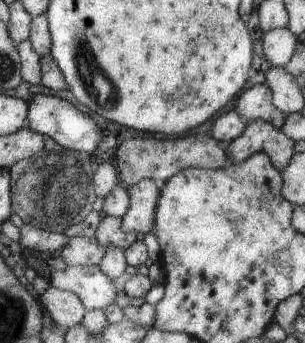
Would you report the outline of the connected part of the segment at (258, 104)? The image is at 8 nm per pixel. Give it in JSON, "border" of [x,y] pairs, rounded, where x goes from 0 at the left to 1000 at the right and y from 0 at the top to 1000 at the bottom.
{"border":[[[869,242],[800,262],[774,286],[767,321],[813,359],[852,347],[921,373],[941,350],[941,332],[898,306],[892,265]]]}

